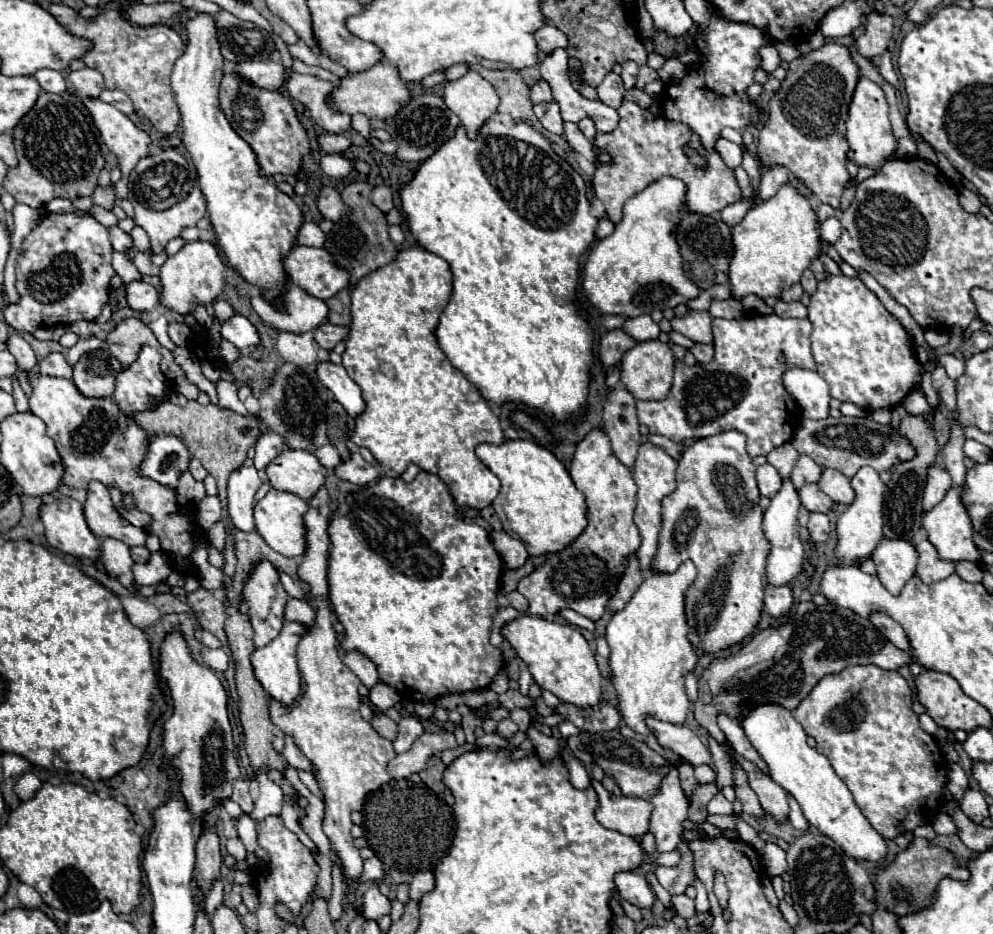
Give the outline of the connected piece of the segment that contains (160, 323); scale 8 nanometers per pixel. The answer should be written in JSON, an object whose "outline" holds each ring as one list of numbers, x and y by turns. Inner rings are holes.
{"outline":[[160,316,153,321,146,321,146,325,152,329,152,333,156,335,156,339,166,347,166,349,170,349,170,351,174,351,174,343,172,343,172,339,168,337,168,321,164,316]]}

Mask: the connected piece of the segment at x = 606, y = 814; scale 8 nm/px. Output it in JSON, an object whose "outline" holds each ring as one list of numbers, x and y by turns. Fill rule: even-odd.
{"outline":[[592,781,592,787,598,793,600,807,596,811,596,819,614,831,620,831,630,837,642,837,648,833,652,803,638,797,624,797,612,795,604,789,600,781]]}

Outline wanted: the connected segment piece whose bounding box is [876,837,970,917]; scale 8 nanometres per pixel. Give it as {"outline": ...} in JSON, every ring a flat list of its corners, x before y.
{"outline":[[916,837,906,851,898,853,898,857,892,863,888,863,886,869,878,871,878,875,876,875,878,907,894,911,900,917,904,917,908,913,914,913,914,911,930,905,932,891,936,889,936,885,944,877,968,879,970,875,968,875,968,871,962,867,962,863,950,851,946,851,942,847,934,847,926,839]]}

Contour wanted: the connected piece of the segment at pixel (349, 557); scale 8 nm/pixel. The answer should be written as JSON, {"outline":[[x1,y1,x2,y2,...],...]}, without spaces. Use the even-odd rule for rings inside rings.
{"outline":[[420,471,414,481,406,483,400,477,382,477,380,481,386,481,382,487,380,483,366,487,362,493,350,493,340,507,334,511,330,521,330,561,328,561,328,585,330,585,330,603,336,611,338,621,344,625,344,641,342,641,342,653,358,649,368,659,372,659,378,667,380,681,392,685,402,695,410,695,414,701,434,701,440,695,448,693,466,693,466,691,478,691,492,683,492,679,498,675,498,671,504,667,504,655,500,647,494,647,490,643,490,625,494,615,498,613,498,585,502,575,502,559,496,555,496,549,490,543,488,533,474,525,466,523,454,517,454,497,448,491,448,485,434,473]]}

